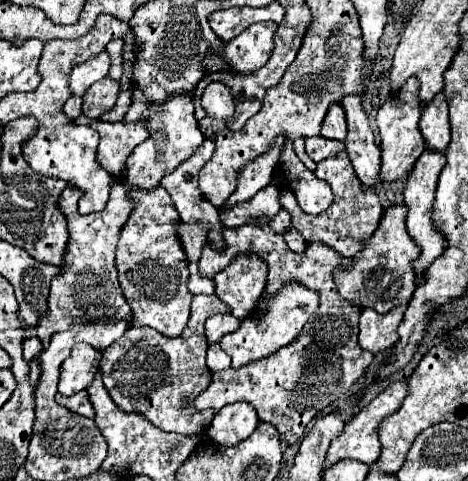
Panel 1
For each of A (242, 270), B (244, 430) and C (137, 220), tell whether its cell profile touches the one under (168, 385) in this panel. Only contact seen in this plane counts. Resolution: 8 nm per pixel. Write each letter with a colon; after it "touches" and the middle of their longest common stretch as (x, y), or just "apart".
A: touches (222, 302)
B: touches (210, 424)
C: touches (161, 332)

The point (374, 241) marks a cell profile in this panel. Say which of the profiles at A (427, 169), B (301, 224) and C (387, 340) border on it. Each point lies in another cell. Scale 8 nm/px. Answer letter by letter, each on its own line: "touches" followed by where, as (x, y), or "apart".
A: touches (413, 243)
B: touches (369, 235)
C: touches (385, 312)

